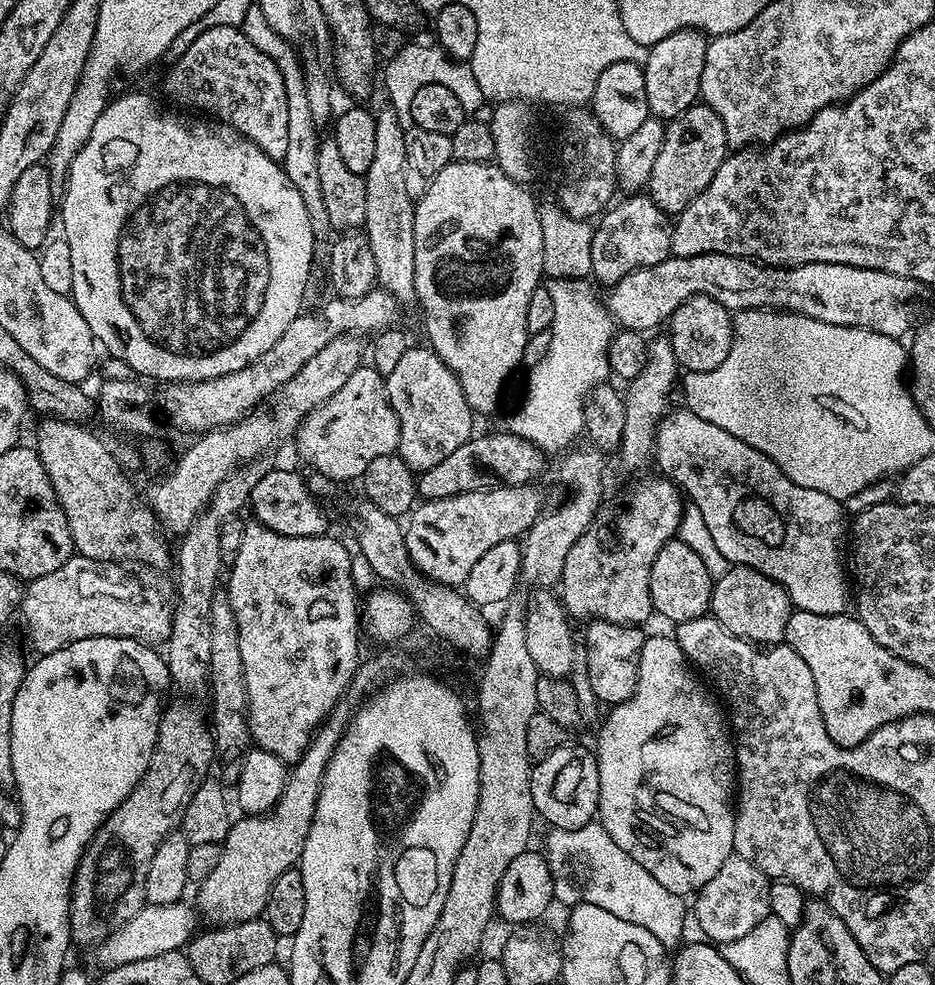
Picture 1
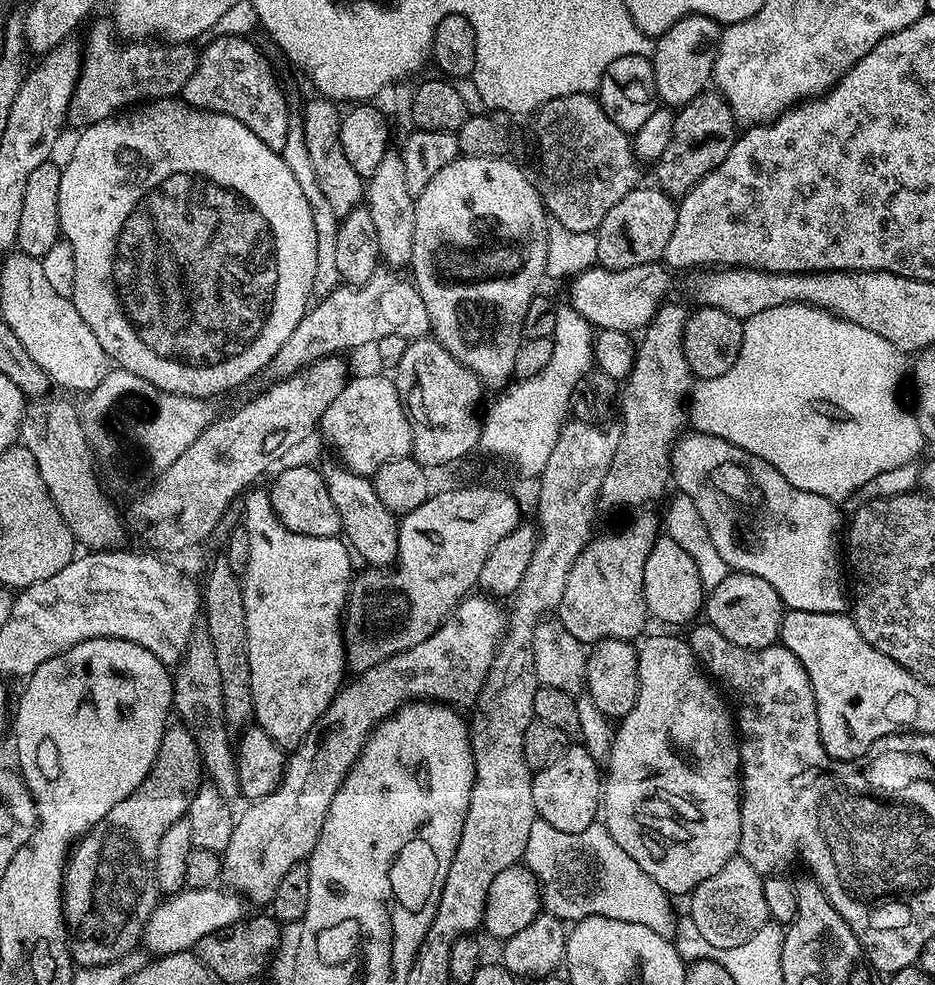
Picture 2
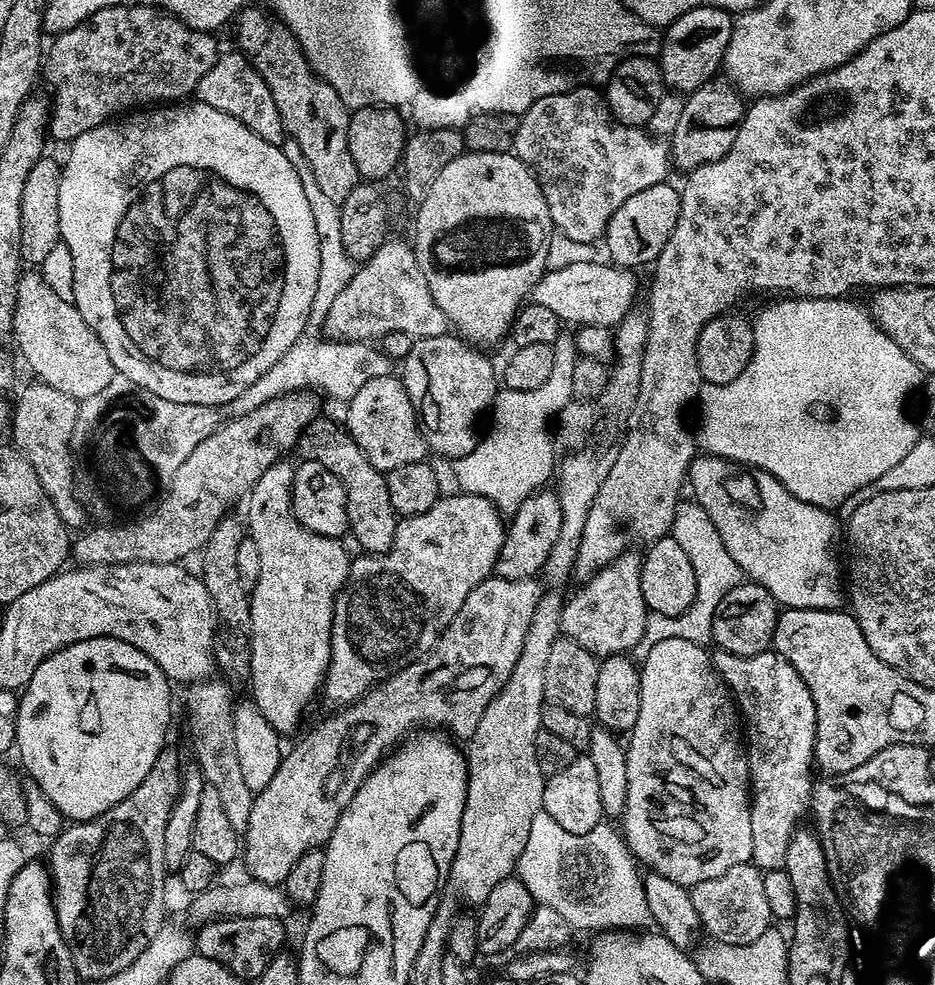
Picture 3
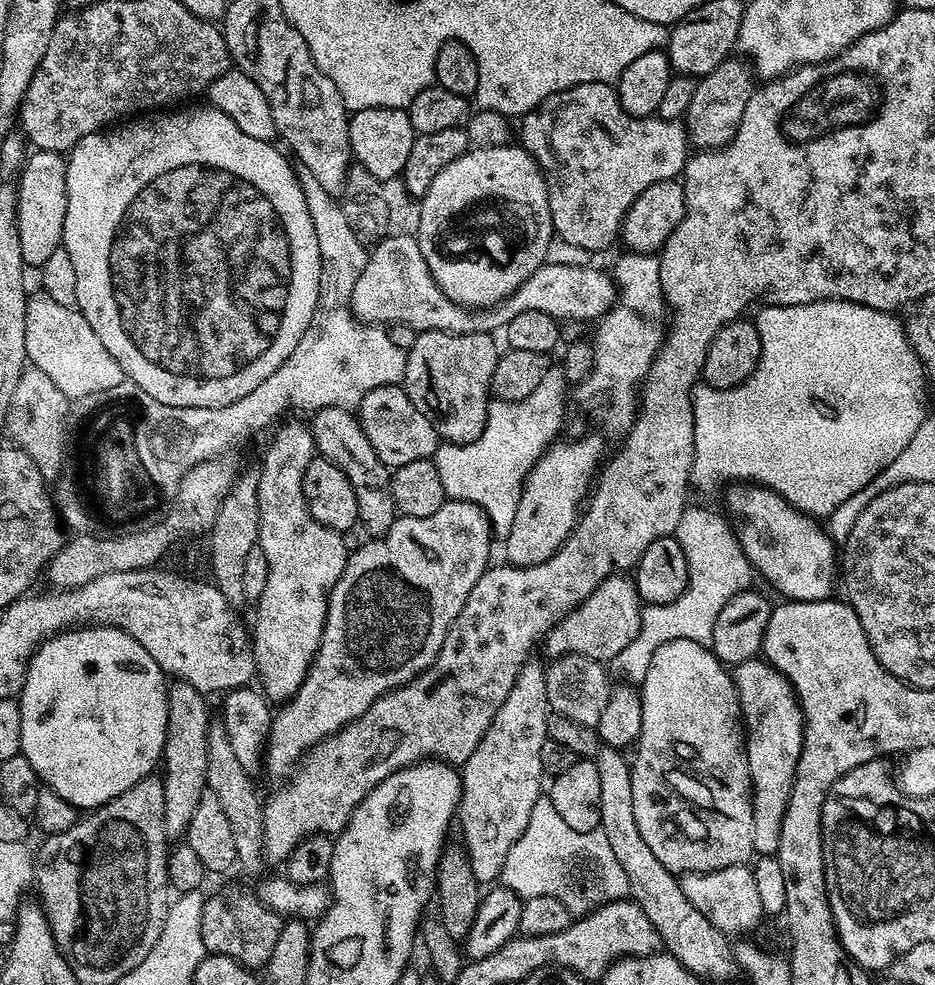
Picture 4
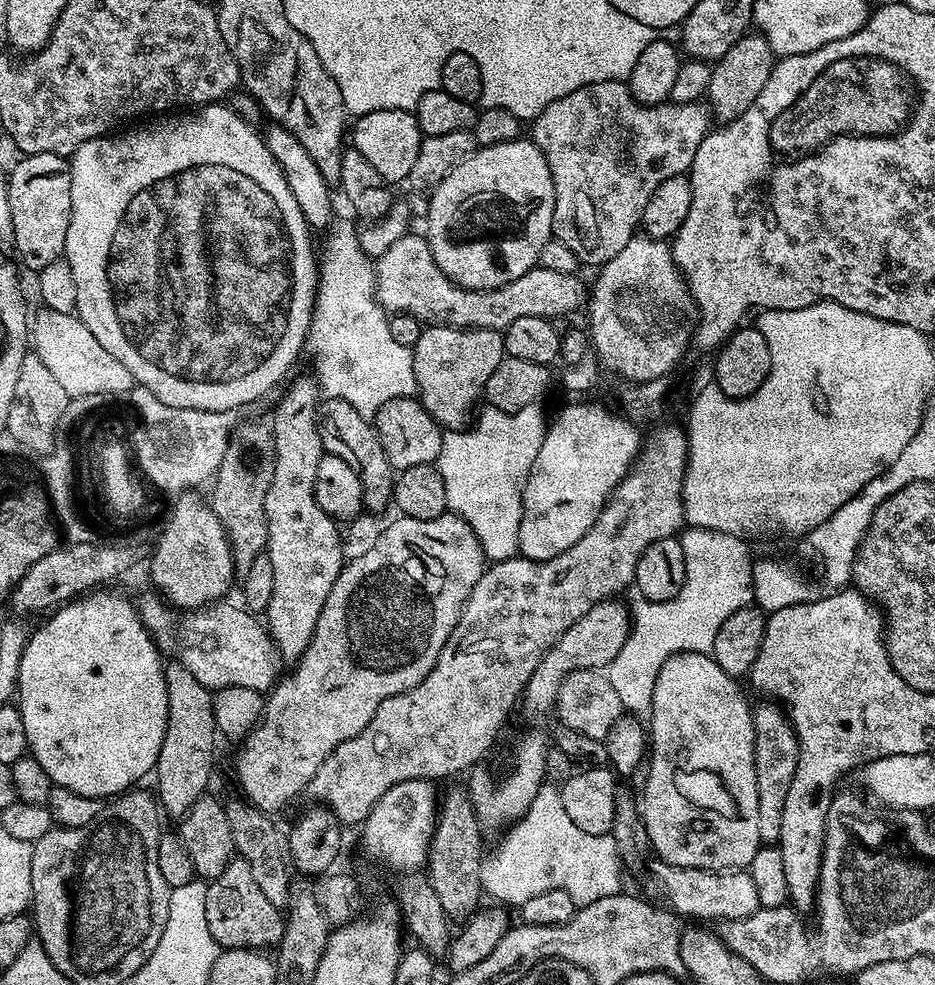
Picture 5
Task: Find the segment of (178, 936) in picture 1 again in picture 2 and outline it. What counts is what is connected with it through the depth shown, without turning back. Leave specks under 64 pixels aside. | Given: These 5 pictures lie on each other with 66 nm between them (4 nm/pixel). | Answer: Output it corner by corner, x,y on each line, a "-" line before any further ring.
220,886
188,888
165,899
168,900
165,903
159,903
144,925
143,947
146,946
156,956
191,951
202,938
239,923
245,915
243,899
235,891
226,890

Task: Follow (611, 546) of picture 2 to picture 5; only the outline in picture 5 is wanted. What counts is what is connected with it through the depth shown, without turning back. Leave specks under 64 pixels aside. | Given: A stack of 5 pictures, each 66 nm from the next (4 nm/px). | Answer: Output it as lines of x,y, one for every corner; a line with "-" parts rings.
616,598
601,600
582,618
578,618
578,622
574,622
574,626
570,626
570,630
566,630
562,638
558,638
558,642
545,654
542,662
538,662
534,674
530,674
528,684
522,693
522,708
524,704
525,710
533,712
536,716
542,715
543,712
552,712
556,707
556,699
564,679
571,672
578,668
607,669
618,650
622,650
622,642
626,642
630,627
629,609
625,605
623,608
618,601

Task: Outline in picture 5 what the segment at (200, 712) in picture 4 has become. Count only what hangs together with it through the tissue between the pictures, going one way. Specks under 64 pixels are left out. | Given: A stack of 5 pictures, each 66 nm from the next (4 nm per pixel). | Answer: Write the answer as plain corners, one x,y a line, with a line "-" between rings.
179,662
169,663
165,667
164,677
168,683
168,721
154,769
154,792
159,807
167,815
169,812
175,818
182,818
190,806
194,806
194,802
198,802
198,798
209,791
208,779
216,764
218,729
212,705
213,693
202,682
198,682
188,668

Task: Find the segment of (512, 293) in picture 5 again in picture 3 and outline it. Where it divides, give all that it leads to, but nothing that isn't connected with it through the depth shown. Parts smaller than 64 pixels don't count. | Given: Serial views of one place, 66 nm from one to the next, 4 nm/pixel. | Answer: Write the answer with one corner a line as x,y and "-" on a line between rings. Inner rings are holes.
389,238
383,246
361,263
350,282
334,298
326,317
327,335
334,340
376,342
391,332
410,334
413,338
438,338
449,335
446,314
434,302
430,286
416,261
416,249
411,243
-
595,259
588,262
575,263
572,266
565,266
562,269
554,269
552,271
545,271
542,279
534,286
534,290
532,291
530,300
531,303
537,304
538,306
547,306
550,311
554,314
558,314
558,318
565,325
568,324
589,324
592,328
608,328
611,329
613,326
618,325
622,322
622,318
626,318
626,314
628,312
633,311
634,305
632,304
636,300
636,275
635,271
629,270
627,268
617,268
613,266
611,263
603,262
604,264
600,264
601,261
599,259

